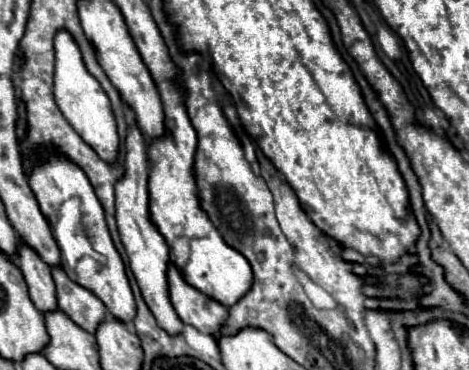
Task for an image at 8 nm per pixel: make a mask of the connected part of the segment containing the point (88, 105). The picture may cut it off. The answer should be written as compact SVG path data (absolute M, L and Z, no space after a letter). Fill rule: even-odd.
M59 31L55 37L55 101L73 129L87 141L87 145L91 145L99 153L99 157L103 157L103 161L111 161L111 157L115 157L117 153L119 137L109 97L101 89L99 81L95 81L95 77L87 73L81 51L67 31Z

